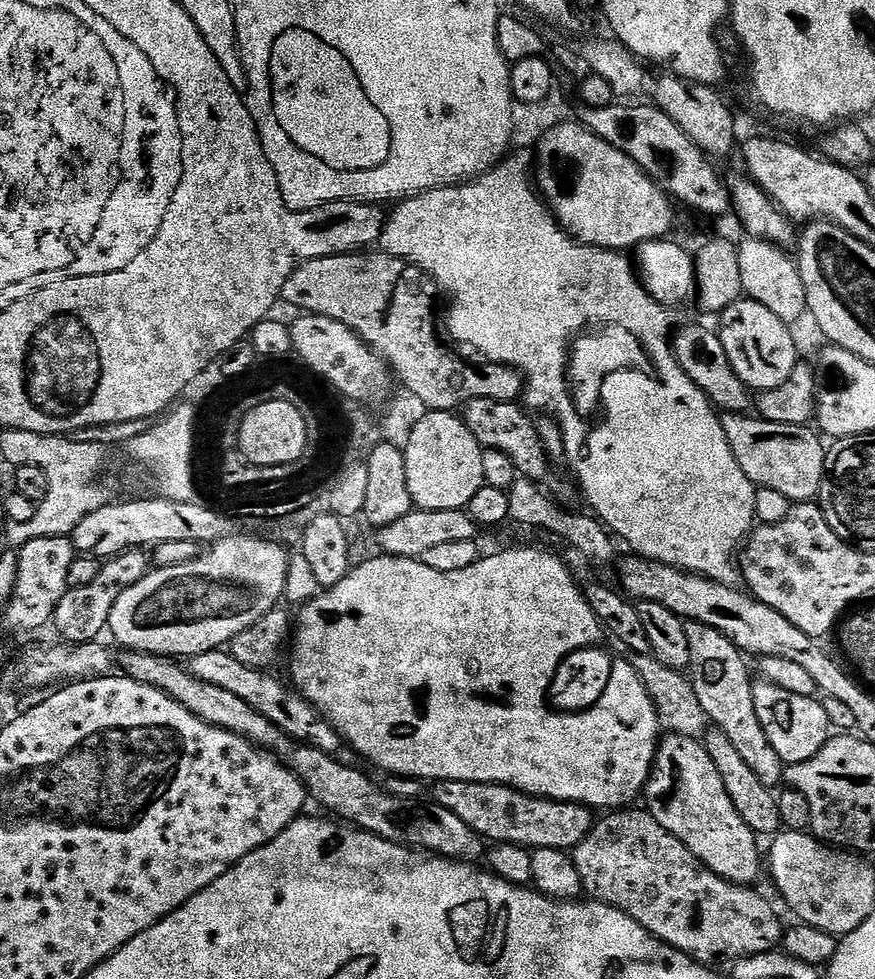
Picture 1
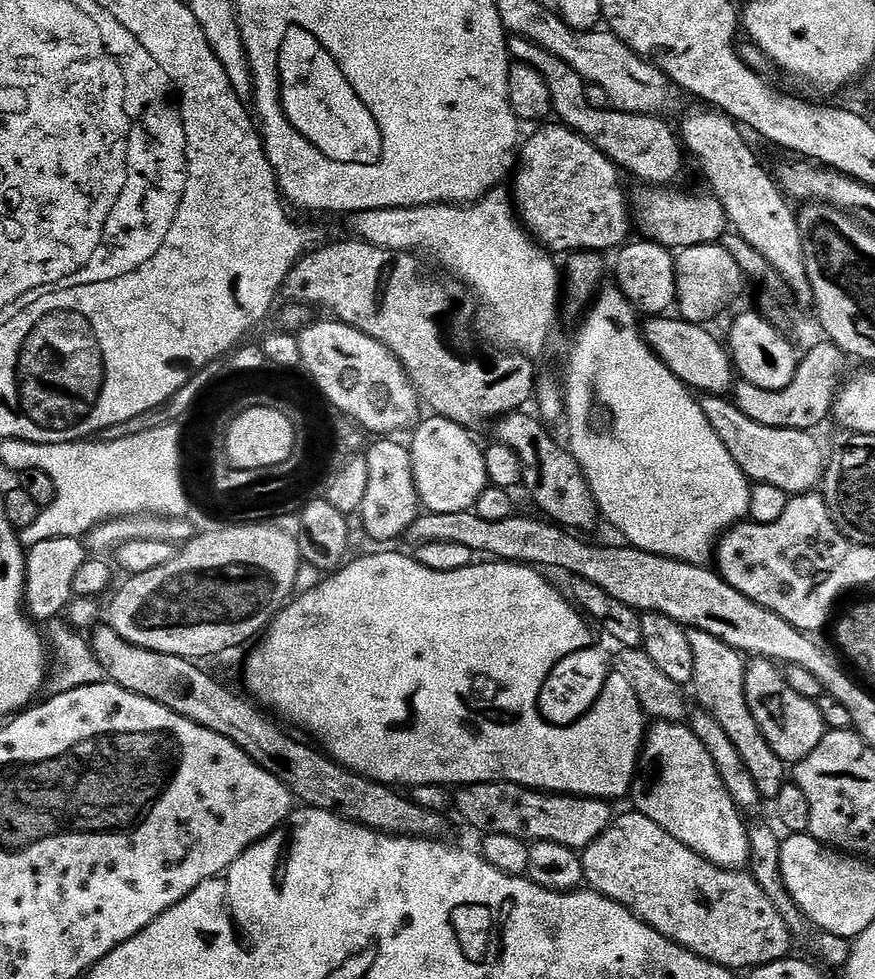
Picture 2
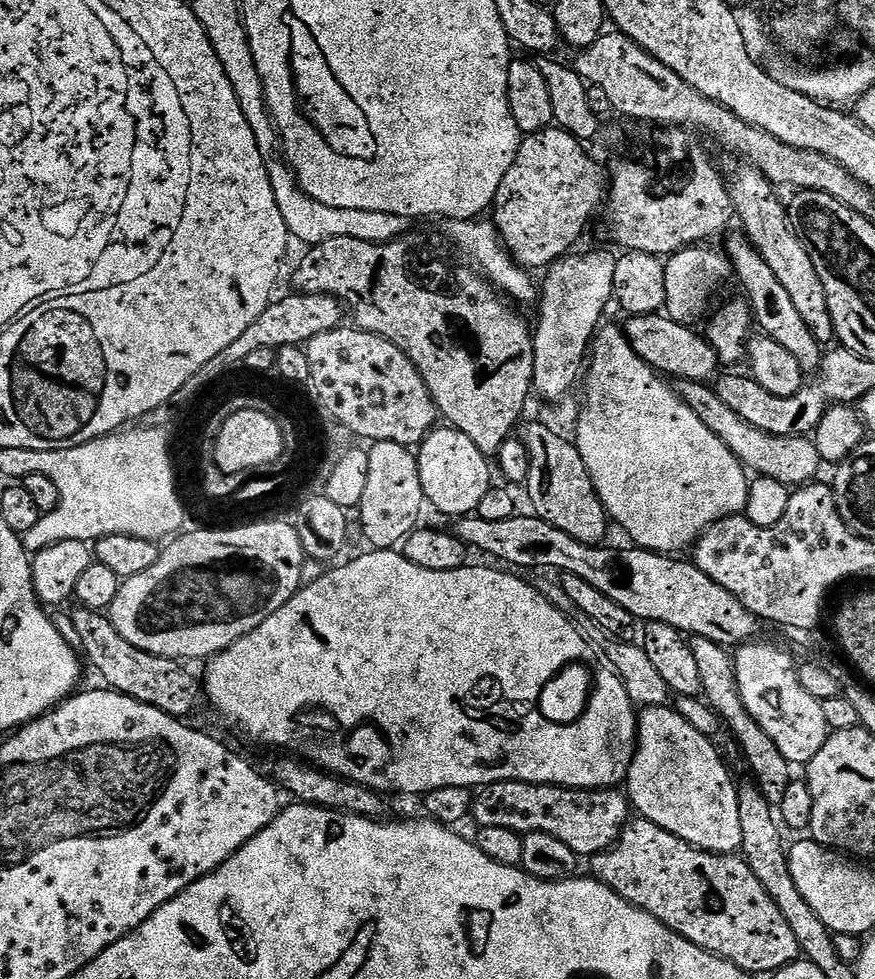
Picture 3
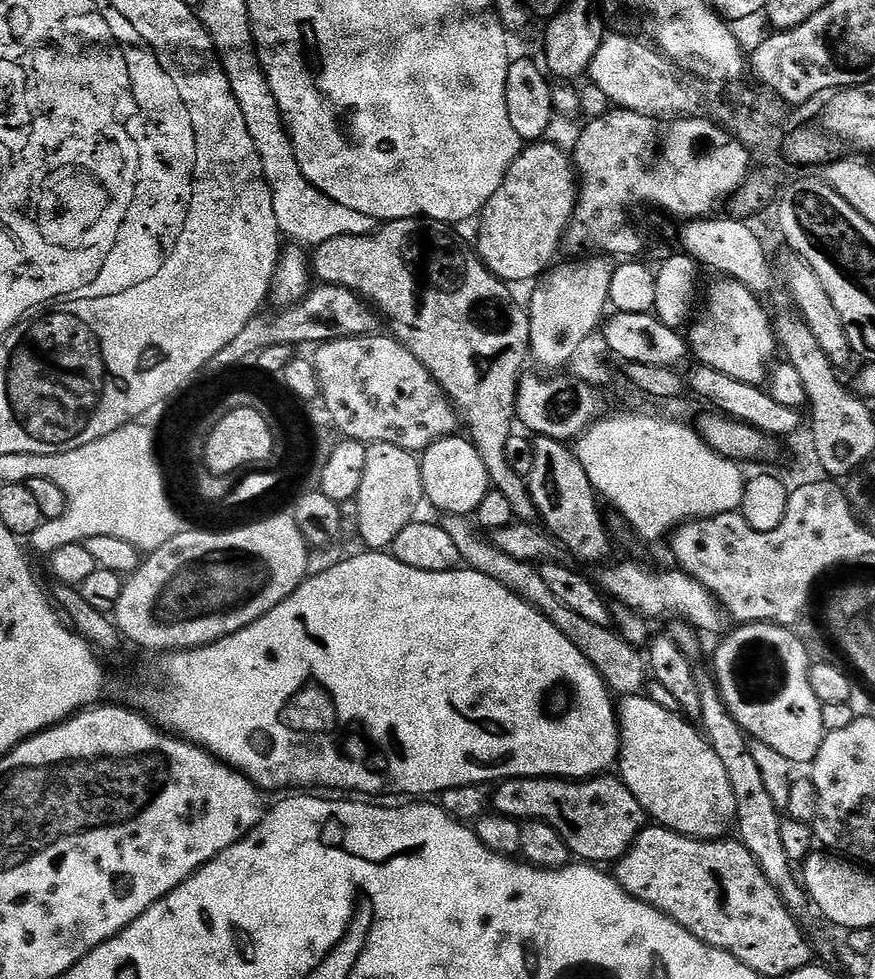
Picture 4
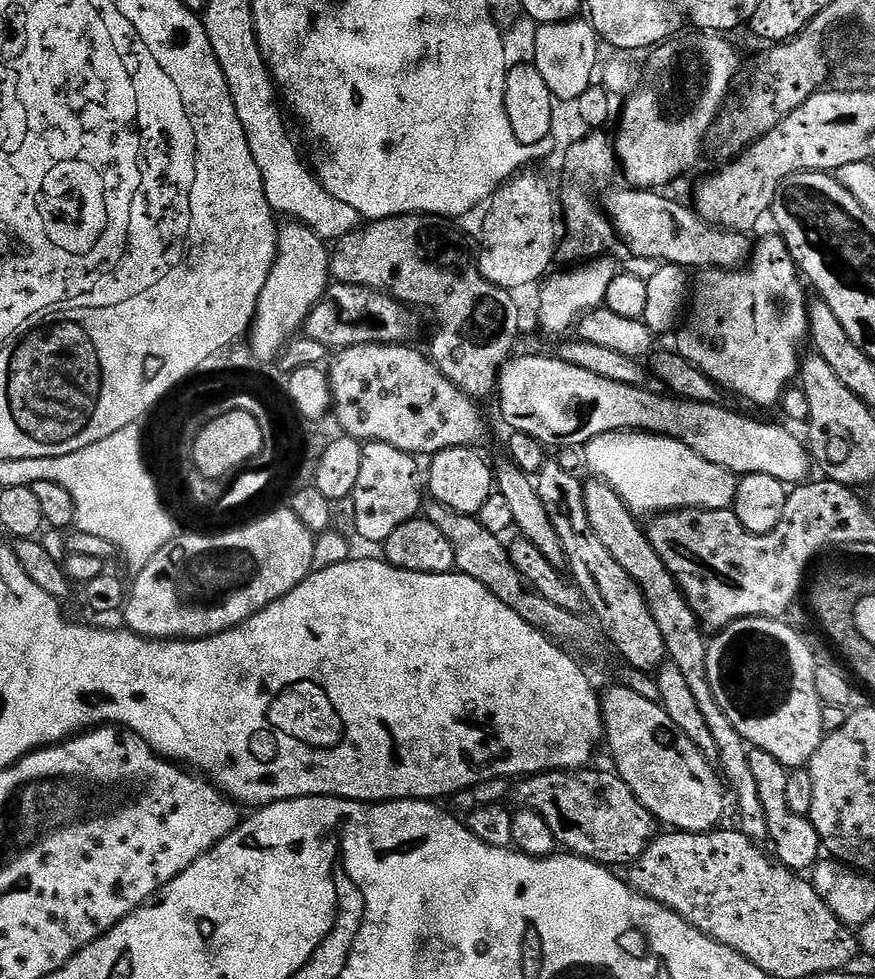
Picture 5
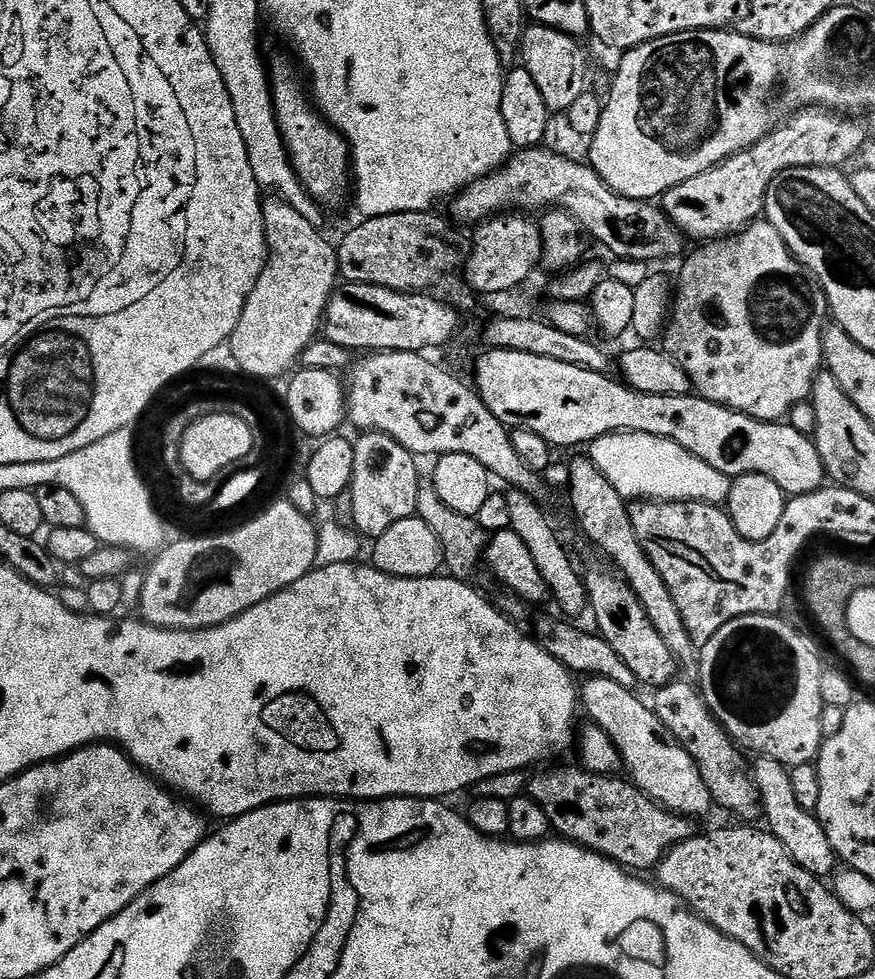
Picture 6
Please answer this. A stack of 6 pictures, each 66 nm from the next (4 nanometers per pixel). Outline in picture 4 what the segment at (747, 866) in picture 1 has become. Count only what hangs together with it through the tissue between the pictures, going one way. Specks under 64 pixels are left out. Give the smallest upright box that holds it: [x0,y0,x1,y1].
[618,694,736,840]

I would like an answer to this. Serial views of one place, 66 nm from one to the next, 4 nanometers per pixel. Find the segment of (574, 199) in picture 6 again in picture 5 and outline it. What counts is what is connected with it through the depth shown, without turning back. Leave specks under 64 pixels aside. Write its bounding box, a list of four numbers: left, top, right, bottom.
[602,186,754,270]

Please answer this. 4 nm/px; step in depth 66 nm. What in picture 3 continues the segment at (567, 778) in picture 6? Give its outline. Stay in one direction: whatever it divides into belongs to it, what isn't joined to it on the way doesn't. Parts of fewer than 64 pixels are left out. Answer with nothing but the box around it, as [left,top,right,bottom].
[472,780,630,858]

